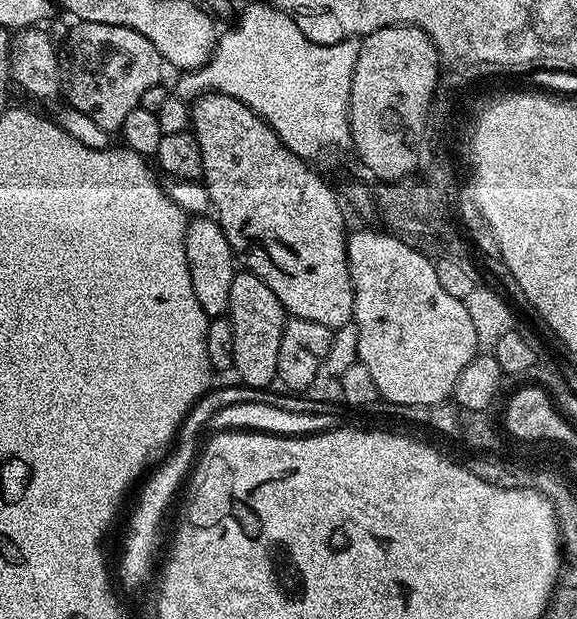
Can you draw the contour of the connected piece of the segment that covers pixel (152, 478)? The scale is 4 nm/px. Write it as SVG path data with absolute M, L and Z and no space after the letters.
M233 382L227 388L215 387L206 393L195 404L193 410L186 415L186 420L164 459L145 477L144 483L137 489L136 494L142 498L142 508L167 508L171 507L174 495L183 491L188 477L196 464L196 457L200 452L200 442L194 439L194 428L205 429L210 420L225 407L236 406L238 403L263 403L273 406L274 409L288 410L289 413L297 414L338 414L339 405L330 400L309 400L309 395L295 394L289 390L271 390L270 388L247 388L241 383Z

